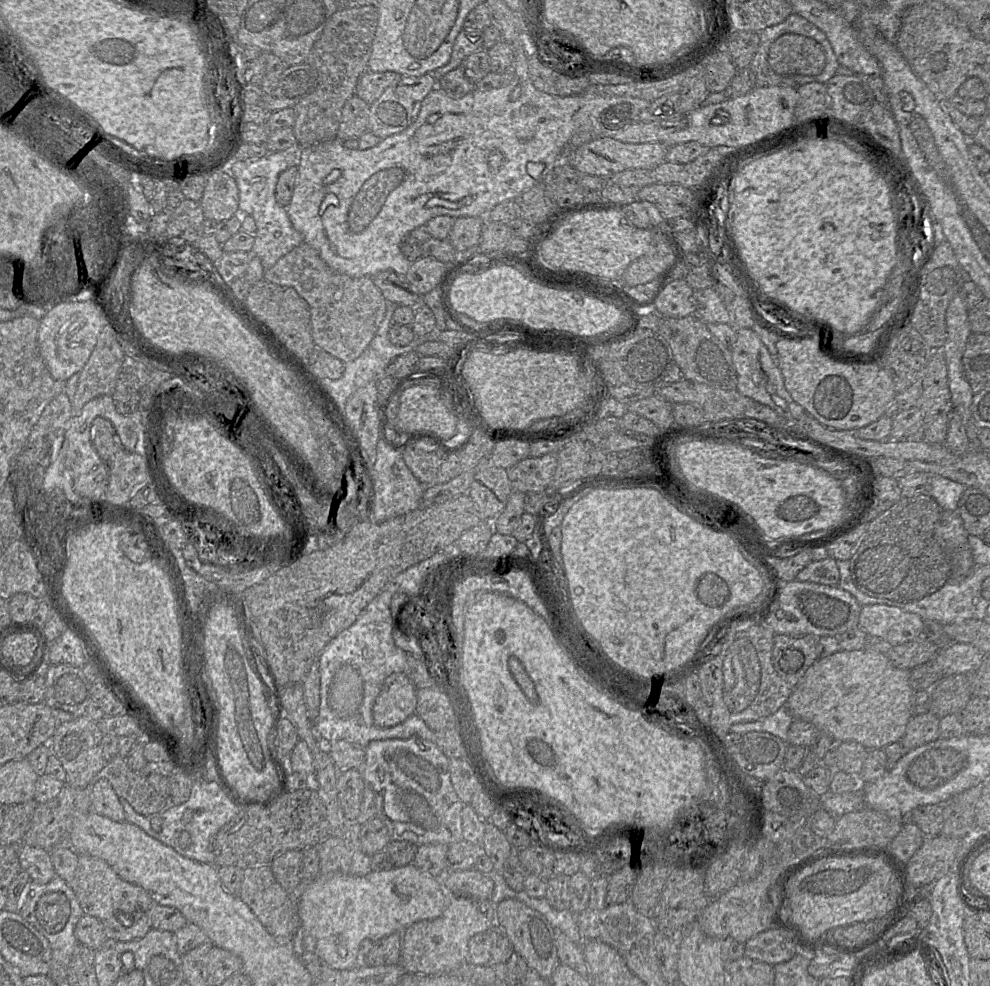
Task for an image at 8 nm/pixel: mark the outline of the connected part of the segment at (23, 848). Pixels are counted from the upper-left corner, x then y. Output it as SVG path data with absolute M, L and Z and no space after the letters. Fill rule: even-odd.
M22 843L17 845L21 869L29 875L30 882L46 884L57 875L49 850Z

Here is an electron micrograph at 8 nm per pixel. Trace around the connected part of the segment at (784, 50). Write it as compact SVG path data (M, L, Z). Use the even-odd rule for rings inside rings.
M787 33L770 45L768 62L773 71L781 76L817 76L824 70L825 53L815 40Z

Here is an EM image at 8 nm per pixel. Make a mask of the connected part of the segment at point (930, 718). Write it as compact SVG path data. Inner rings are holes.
M931 712L914 715L909 721L900 741L906 751L940 738L940 719Z

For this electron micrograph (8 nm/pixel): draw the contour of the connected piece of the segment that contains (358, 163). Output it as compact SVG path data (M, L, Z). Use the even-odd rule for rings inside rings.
M514 40L510 44L513 49L515 76L506 86L488 91L474 89L460 98L452 98L436 86L423 99L417 119L407 129L382 139L375 147L367 150L348 149L337 138L300 148L298 175L290 203L286 207L288 218L294 229L302 235L303 242L315 249L331 270L352 278L374 277L387 270L392 270L400 276L405 276L412 262L409 262L403 255L400 246L402 240L414 229L426 225L432 218L442 215L451 216L455 219L459 217L485 217L496 205L505 201L516 200L525 191L541 184L559 162L565 161L567 143L573 135L589 132L594 136L594 139L610 137L610 130L606 127L607 114L612 113L613 116L617 116L618 113L622 113L622 108L630 108L632 111L629 116L630 121L638 121L640 112L651 104L650 101L634 97L583 94L561 97L542 92L533 85L530 79L527 47L524 40ZM494 155L503 156L503 163L498 171L491 171L489 167L490 157Z

